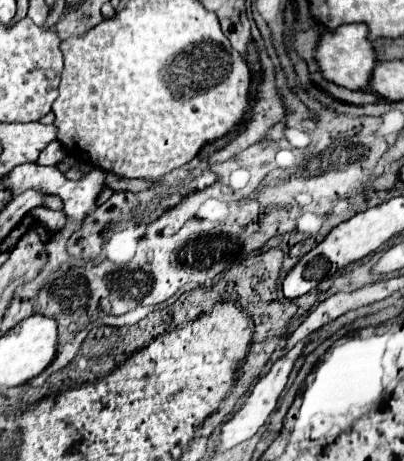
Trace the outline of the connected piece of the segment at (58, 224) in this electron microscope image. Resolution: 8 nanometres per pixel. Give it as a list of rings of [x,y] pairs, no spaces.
[[[41,206],[31,209],[29,216],[37,218],[38,221],[46,224],[48,229],[52,232],[60,231],[66,223],[66,215],[63,210],[53,211]]]

